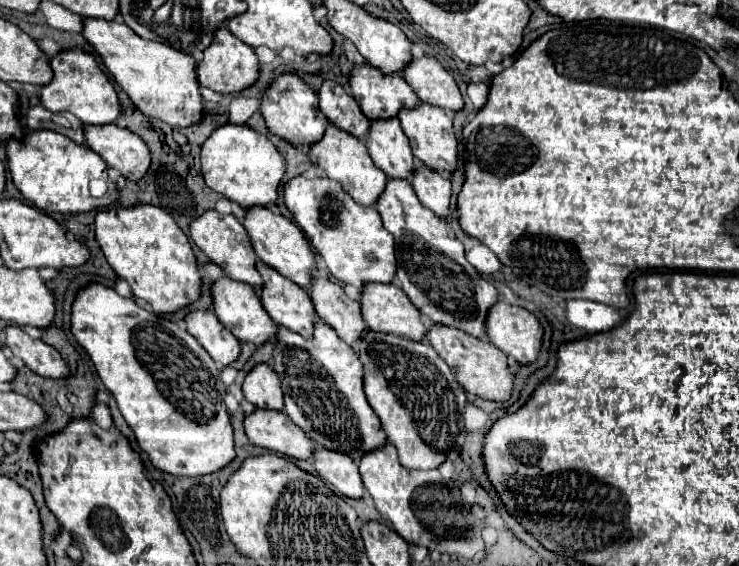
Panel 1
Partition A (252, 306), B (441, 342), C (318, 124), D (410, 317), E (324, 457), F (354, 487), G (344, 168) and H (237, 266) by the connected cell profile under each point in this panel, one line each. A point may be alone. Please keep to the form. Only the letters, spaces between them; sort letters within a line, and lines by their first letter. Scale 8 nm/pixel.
A
B
C
D
E F
G
H

